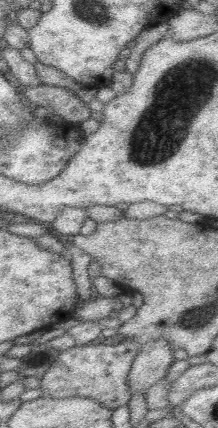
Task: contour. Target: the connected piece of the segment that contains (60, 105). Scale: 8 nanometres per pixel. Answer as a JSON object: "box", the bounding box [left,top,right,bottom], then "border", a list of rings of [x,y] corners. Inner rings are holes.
{"box":[19,83,90,125],"border":[[[40,83],[35,87],[21,87],[19,95],[24,101],[57,111],[64,122],[72,125],[80,124],[89,118],[90,109],[87,104],[67,88]]]}

